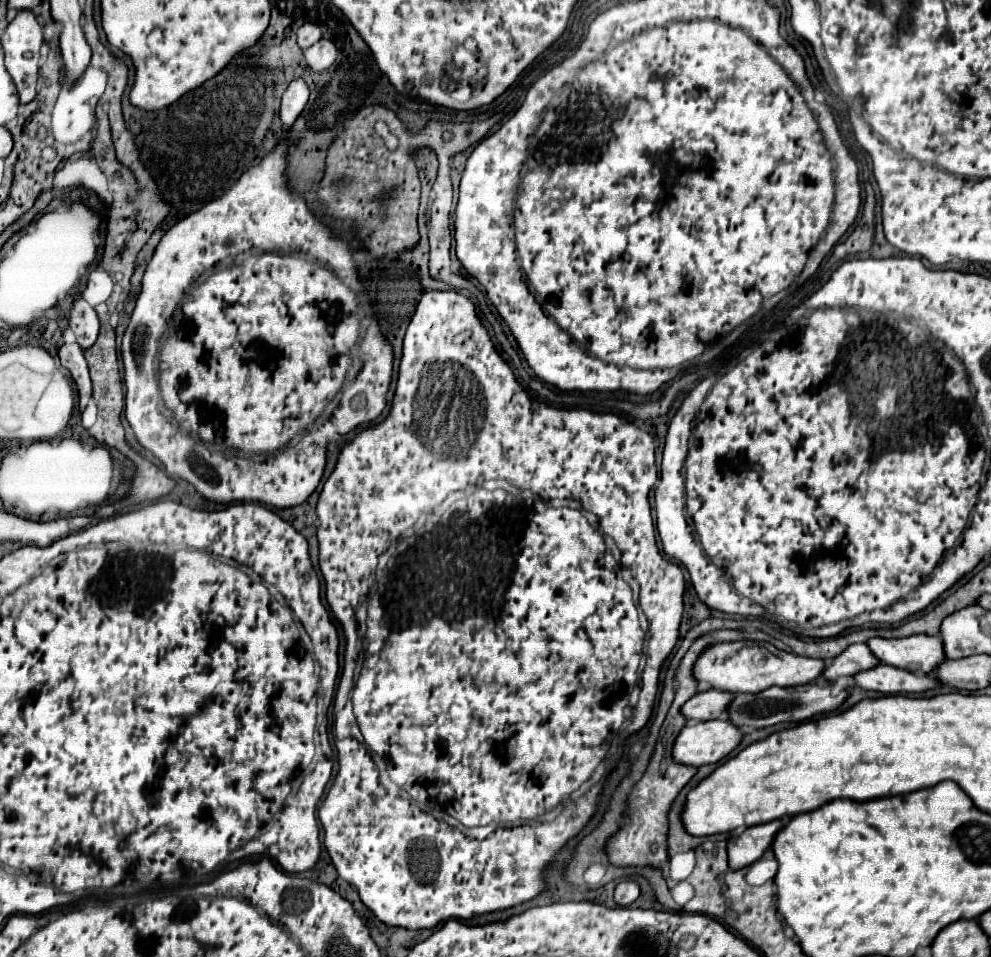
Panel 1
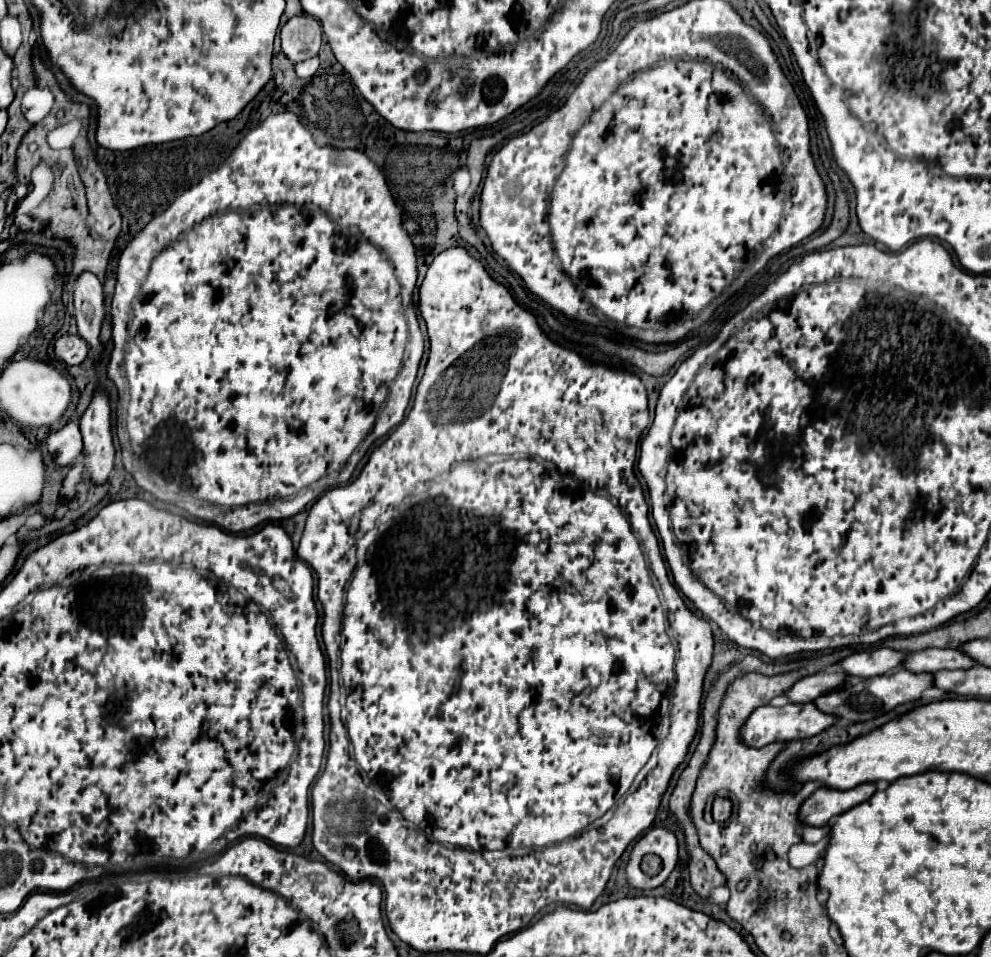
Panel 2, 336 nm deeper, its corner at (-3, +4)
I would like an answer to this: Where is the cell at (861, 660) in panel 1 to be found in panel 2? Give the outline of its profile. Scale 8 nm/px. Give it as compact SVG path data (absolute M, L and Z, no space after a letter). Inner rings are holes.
M927 648L921 652L907 654L903 668L913 672L939 672L939 670L955 670L955 668L973 668L975 662L961 650L951 648Z

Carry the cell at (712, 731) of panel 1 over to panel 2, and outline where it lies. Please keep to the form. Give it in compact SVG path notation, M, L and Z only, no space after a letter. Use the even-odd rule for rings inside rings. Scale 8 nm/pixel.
M813 702L807 704L787 704L783 708L775 708L771 704L757 708L749 720L745 722L745 726L741 728L741 740L747 746L759 748L759 746L767 746L771 742L789 742L789 740L803 740L803 738L811 738L821 734L823 730L827 730L829 726L833 726L837 720L837 716L825 714L819 708L815 708Z

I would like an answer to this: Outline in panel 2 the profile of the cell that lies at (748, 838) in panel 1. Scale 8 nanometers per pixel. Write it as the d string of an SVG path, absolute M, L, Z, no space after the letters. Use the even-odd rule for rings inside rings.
M873 782L859 784L851 790L837 790L837 788L821 786L803 802L799 810L799 818L803 820L803 824L809 824L809 826L825 826L841 812L847 812L849 808L871 798L875 790L877 790L877 784Z

